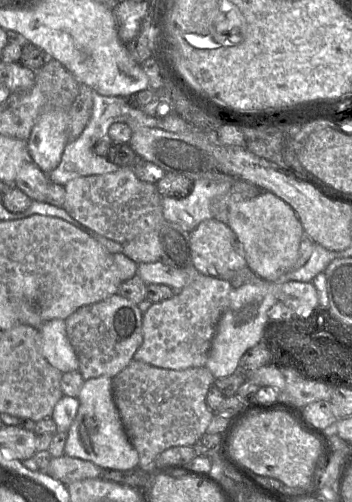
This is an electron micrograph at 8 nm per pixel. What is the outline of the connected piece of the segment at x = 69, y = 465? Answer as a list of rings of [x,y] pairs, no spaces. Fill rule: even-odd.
[[[66,455],[51,457],[48,474],[65,485],[71,482],[101,477],[103,469],[91,461]]]

